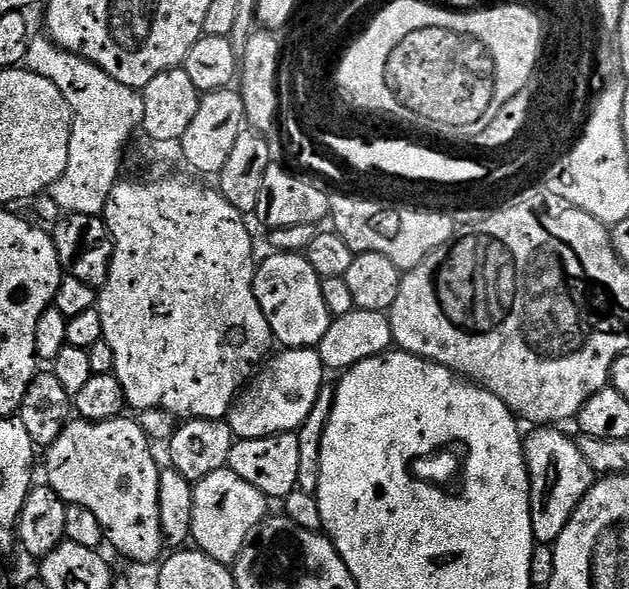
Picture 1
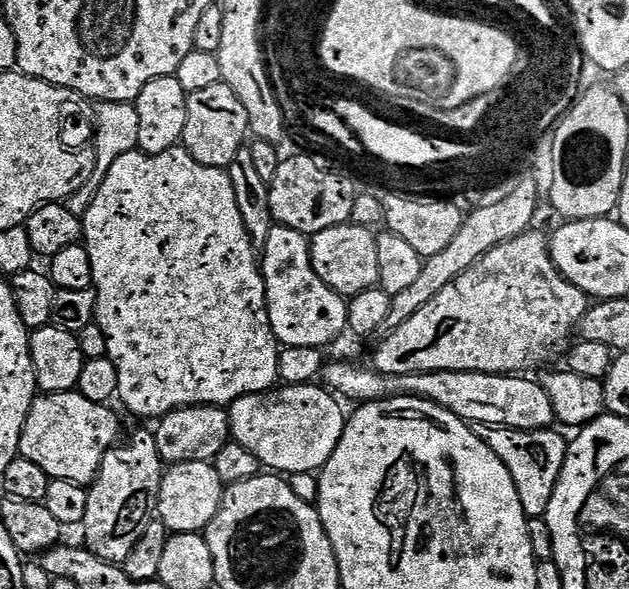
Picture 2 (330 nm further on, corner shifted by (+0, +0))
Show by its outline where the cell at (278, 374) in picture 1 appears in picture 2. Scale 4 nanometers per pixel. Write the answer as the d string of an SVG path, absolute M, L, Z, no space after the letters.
M316 382L277 386L269 391L250 394L235 400L227 409L228 430L231 439L246 450L250 450L250 454L254 454L254 458L258 458L258 462L265 469L276 474L294 472L316 474L334 454L342 438L346 412L340 409L339 403L341 404L341 401L327 387Z

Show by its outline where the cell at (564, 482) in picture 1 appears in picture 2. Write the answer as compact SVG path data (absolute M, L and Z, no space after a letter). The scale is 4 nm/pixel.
M486 424L475 425L475 434L479 440L485 440L494 450L496 457L510 470L510 478L514 478L514 486L518 490L518 502L522 502L522 510L528 517L544 517L550 506L550 498L554 498L554 486L558 486L558 478L562 474L564 459L568 453L569 441L563 440L552 428L542 430L514 430L513 428L494 428Z

